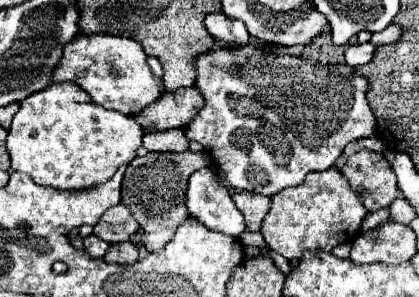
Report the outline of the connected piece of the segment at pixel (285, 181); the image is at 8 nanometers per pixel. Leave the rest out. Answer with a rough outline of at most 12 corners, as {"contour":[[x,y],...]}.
{"contour":[[224,46],[186,126],[232,188],[274,196],[374,136],[368,80]]}

